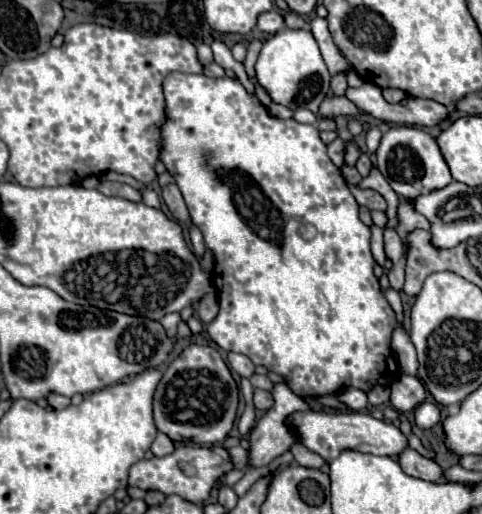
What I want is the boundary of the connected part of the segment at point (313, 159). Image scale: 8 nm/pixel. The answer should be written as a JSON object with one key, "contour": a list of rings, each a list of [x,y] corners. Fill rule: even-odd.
{"contour":[[[170,72],[164,78],[164,100],[166,100],[166,122],[160,128],[160,162],[166,166],[168,174],[174,176],[192,222],[204,234],[206,246],[214,252],[214,288],[220,300],[220,312],[212,320],[212,340],[226,352],[240,352],[248,356],[254,364],[264,364],[270,372],[284,374],[288,378],[288,386],[298,396],[318,396],[318,394],[334,394],[342,386],[354,386],[360,390],[370,390],[376,384],[390,386],[398,378],[398,366],[390,350],[390,334],[398,326],[396,316],[380,292],[378,280],[372,274],[374,258],[370,254],[370,228],[358,216],[358,202],[348,190],[344,176],[338,166],[326,154],[326,144],[320,140],[320,132],[316,126],[300,124],[294,118],[282,120],[272,116],[266,106],[256,98],[256,94],[248,92],[238,78],[210,78],[206,74],[182,74]]]}

